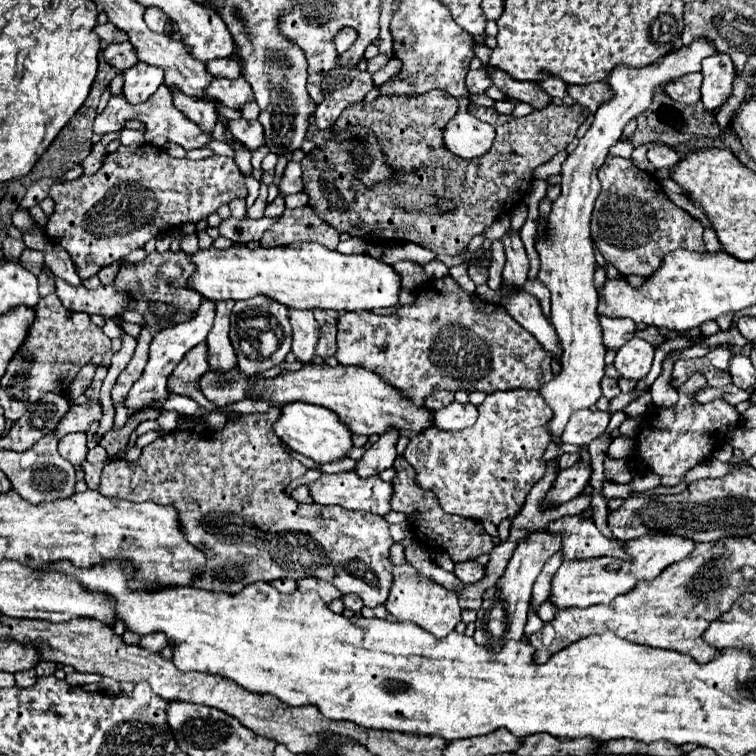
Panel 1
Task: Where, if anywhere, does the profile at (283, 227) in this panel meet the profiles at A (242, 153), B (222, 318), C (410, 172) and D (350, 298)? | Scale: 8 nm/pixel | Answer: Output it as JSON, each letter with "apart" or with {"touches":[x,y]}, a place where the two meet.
{"A":"apart","B":"apart","C":{"touches":[323,219]},"D":{"touches":[298,242]}}

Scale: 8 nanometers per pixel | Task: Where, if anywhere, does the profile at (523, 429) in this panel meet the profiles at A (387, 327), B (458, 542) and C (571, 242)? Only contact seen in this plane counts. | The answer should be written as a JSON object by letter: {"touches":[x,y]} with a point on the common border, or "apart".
{"A":{"touches":[512,389]},"B":{"touches":[435,493]},"C":{"touches":[551,411]}}

